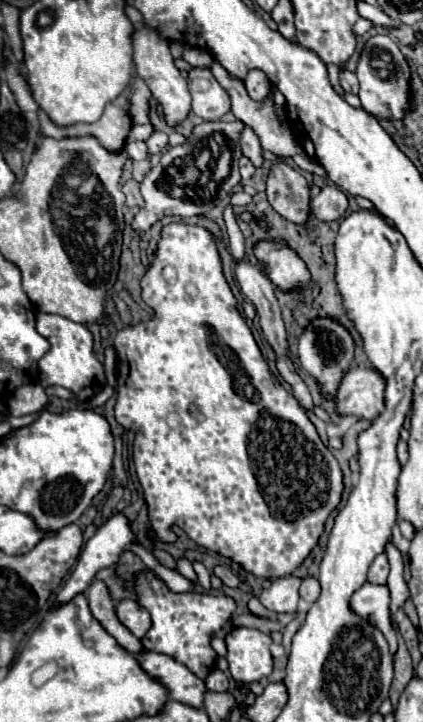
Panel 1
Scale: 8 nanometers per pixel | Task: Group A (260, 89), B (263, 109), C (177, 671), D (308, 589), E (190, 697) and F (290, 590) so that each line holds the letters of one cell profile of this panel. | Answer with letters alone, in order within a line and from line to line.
A
B
C E
D
F

